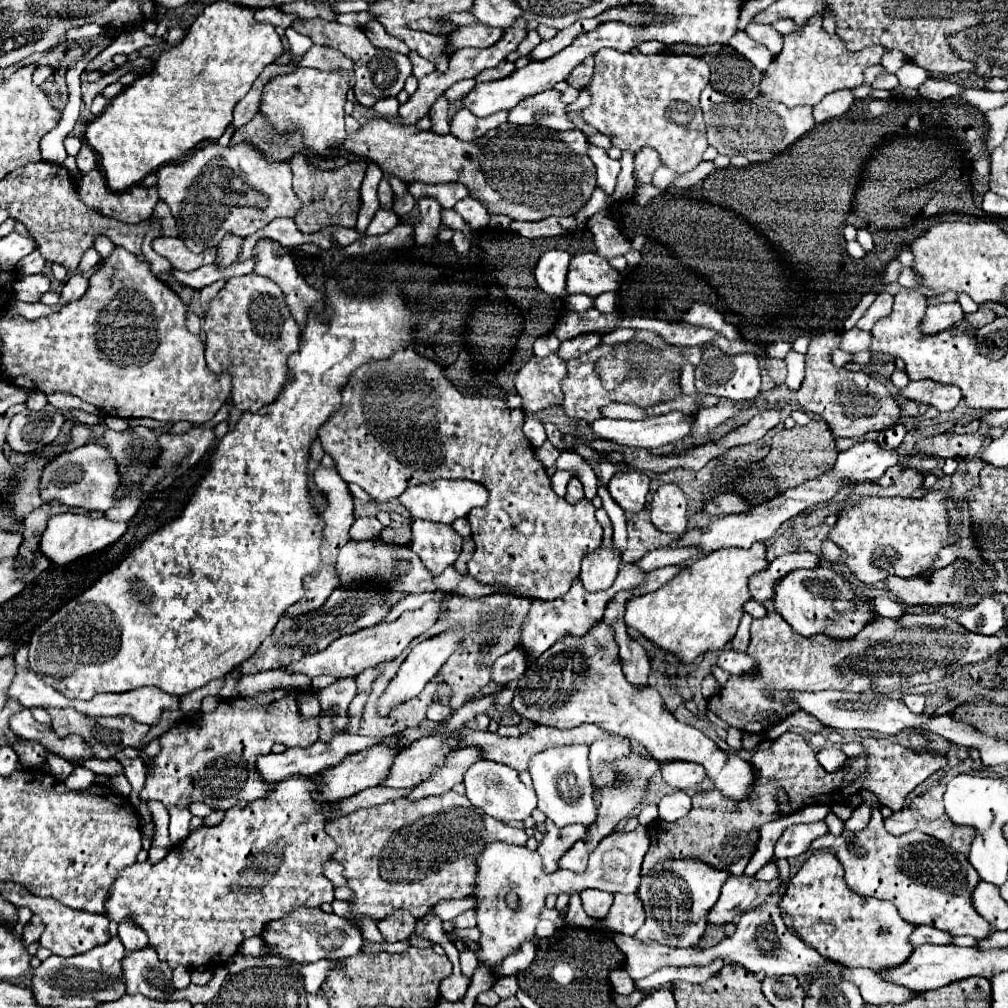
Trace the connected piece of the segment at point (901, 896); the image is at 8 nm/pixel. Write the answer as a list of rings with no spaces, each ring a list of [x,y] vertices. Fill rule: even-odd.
[[[875,806],[865,830],[851,832],[845,828],[841,836],[827,832],[810,846],[811,850],[823,848],[835,850],[845,870],[845,882],[853,892],[893,902],[901,918],[911,924],[927,924],[951,932],[953,936],[969,934],[973,938],[987,938],[993,932],[993,928],[971,908],[971,888],[979,882],[979,874],[975,868],[969,868],[969,860],[955,852],[955,870],[951,872],[951,866],[945,866],[947,852],[939,840],[923,832],[907,832],[899,838],[889,834],[883,828],[879,806]]]

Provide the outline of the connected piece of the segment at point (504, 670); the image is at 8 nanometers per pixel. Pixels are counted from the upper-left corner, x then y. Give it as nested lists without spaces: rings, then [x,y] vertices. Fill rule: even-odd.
[[[513,648],[511,652],[507,652],[505,656],[501,656],[499,660],[495,660],[493,664],[493,682],[499,686],[505,686],[511,680],[517,680],[525,668],[529,664],[527,652],[523,652],[523,648]]]

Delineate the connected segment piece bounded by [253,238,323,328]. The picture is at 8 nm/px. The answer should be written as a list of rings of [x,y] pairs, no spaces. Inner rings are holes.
[[[273,238],[259,240],[255,244],[255,254],[253,254],[255,260],[253,272],[273,280],[283,290],[285,302],[293,318],[299,322],[301,328],[305,328],[307,308],[315,304],[315,308],[321,310],[323,294],[305,282],[305,278],[297,272],[293,258],[289,254],[279,254],[277,252],[279,248],[281,244]]]

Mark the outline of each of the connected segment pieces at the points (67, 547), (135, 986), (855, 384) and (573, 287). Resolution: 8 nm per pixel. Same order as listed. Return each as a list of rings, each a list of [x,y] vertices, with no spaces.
[[[57,514],[51,516],[47,530],[41,538],[39,544],[39,552],[49,560],[51,566],[65,566],[69,562],[73,562],[79,556],[87,556],[91,552],[97,552],[109,544],[113,544],[117,538],[123,536],[123,532],[127,530],[125,522],[111,522],[105,518],[91,518],[87,514]]]
[[[151,944],[125,954],[121,968],[129,994],[143,994],[151,1000],[165,1000],[165,996],[175,992],[171,984],[171,968],[157,958],[157,952]]]
[[[825,332],[811,338],[807,350],[807,366],[801,388],[797,390],[797,402],[807,412],[821,414],[829,424],[835,438],[857,438],[871,430],[881,430],[897,422],[899,408],[891,398],[889,390],[865,372],[853,372],[847,368],[837,368],[831,362],[833,348],[839,348],[841,334]]]
[[[595,252],[575,254],[569,264],[567,274],[567,294],[583,292],[589,296],[599,296],[603,292],[619,290],[621,274],[609,266],[607,260],[603,260]]]

